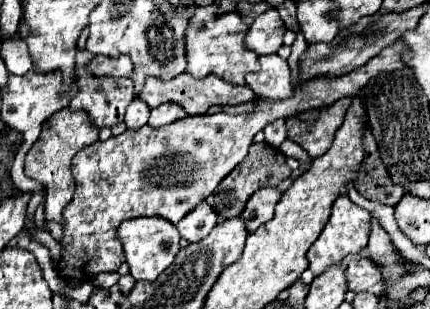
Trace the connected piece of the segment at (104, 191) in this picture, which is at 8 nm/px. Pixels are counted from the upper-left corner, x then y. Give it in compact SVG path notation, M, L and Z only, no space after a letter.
M395 42L393 46L383 48L375 58L371 58L361 68L355 68L351 74L343 74L343 78L327 78L325 82L307 82L307 86L295 86L293 96L285 98L285 102L271 102L267 98L255 100L253 112L243 114L201 114L201 116L185 116L181 120L175 120L161 128L149 128L143 126L139 130L125 130L119 136L111 136L105 142L95 142L79 150L73 158L73 178L75 178L75 196L63 210L63 252L61 260L57 264L59 276L67 280L91 280L93 274L99 272L115 272L121 262L125 262L123 246L117 242L117 226L123 220L137 218L137 216L161 216L169 222L177 224L189 210L193 210L201 200L205 200L217 184L247 156L247 148L253 142L253 136L263 130L269 122L277 118L295 116L303 110L329 106L331 102L343 98L343 96L357 96L361 88L381 72L395 72L407 68L403 62L403 56L409 54L409 46L405 42Z

